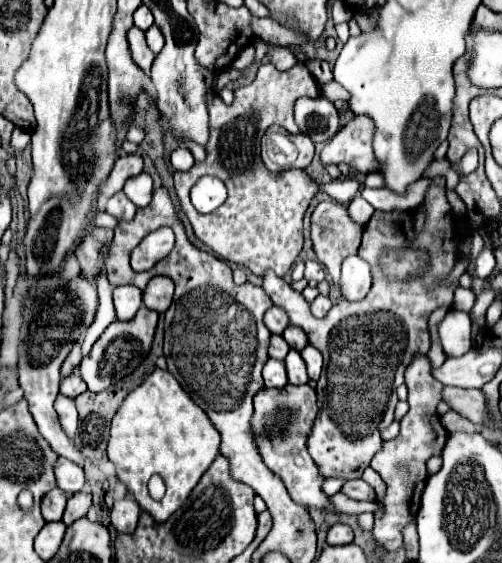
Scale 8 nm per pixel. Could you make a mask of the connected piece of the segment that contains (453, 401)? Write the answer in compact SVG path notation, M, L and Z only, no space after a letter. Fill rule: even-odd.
M444 386L442 388L442 400L460 416L482 422L486 418L486 398L482 390L466 390L466 388L454 388Z

